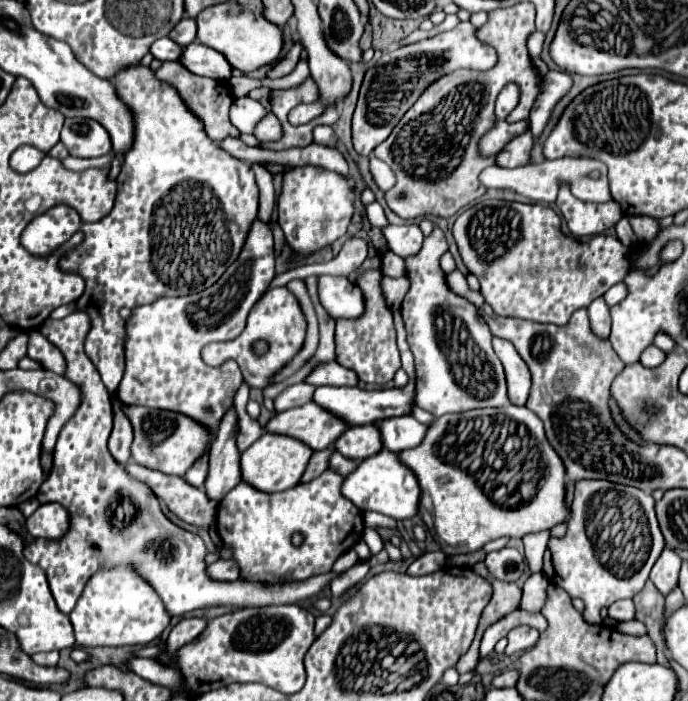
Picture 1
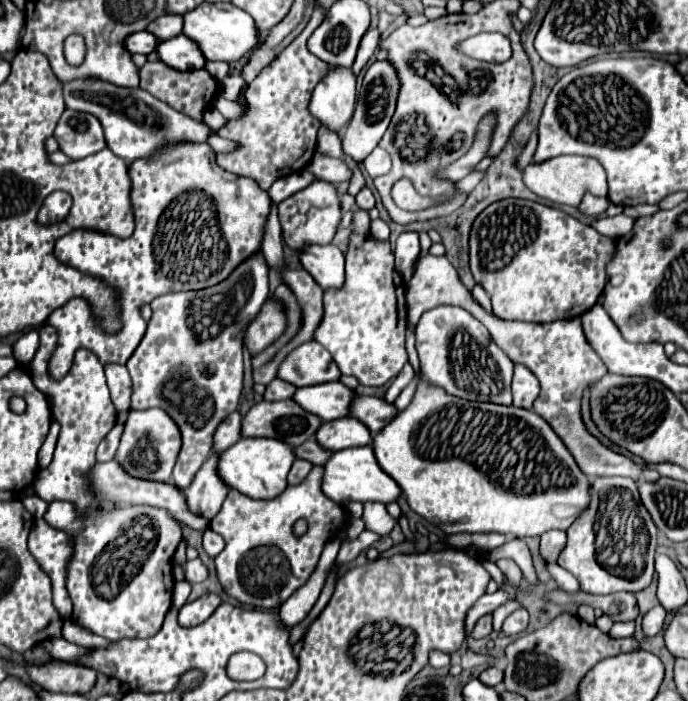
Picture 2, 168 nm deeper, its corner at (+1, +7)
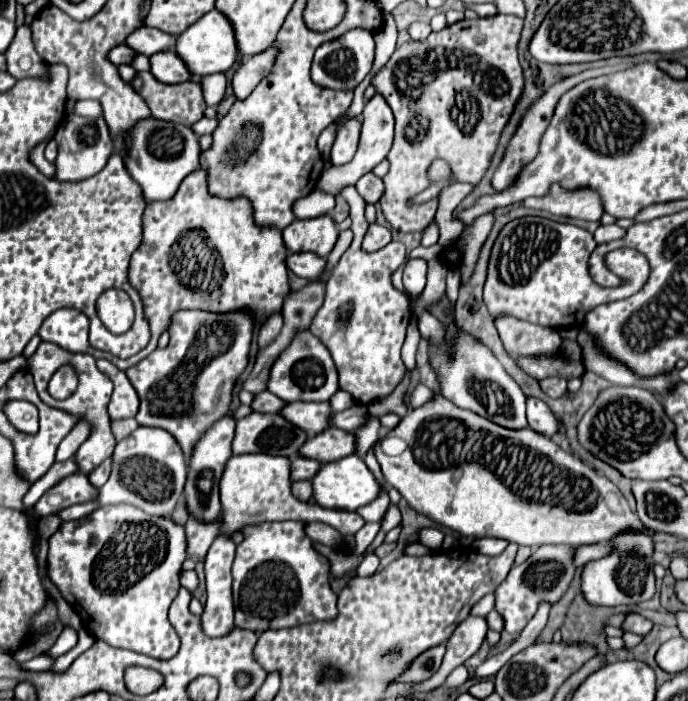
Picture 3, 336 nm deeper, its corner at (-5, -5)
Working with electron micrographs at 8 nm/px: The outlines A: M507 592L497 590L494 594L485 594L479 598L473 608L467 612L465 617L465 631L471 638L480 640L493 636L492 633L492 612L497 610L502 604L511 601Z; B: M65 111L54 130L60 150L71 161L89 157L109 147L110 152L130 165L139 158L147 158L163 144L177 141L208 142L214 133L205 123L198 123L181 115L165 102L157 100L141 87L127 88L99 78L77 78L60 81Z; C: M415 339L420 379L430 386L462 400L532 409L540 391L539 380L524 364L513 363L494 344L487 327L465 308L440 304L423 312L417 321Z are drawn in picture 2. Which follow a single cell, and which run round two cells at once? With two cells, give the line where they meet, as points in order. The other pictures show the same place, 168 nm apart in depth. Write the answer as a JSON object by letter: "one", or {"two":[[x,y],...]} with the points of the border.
{"A":{"two":[[491,614],[486,613],[483,615],[473,625],[470,633]]},"B":{"two":[[66,108],[91,113],[102,127],[106,146]]},"C":{"two":[[514,363],[510,383],[512,404]]}}

